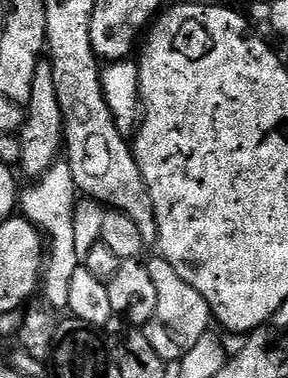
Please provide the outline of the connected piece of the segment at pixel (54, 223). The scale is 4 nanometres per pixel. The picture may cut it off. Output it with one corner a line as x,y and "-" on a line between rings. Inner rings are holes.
53,168
48,173
42,175
39,180
33,180
28,183
29,187
22,189
19,194
19,210
20,213
32,222
42,235
47,239
47,269
43,274
43,294
49,297
48,305
53,308
67,307
67,287
71,284
71,276
75,276
75,272
79,269
79,254
77,258
77,226
73,223
73,209
77,206
79,193
76,185
73,183
72,176
68,169

